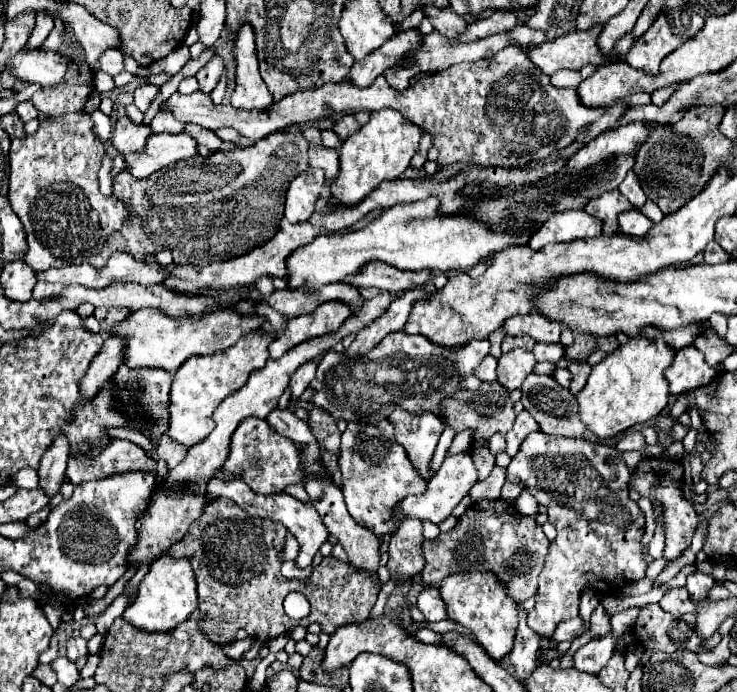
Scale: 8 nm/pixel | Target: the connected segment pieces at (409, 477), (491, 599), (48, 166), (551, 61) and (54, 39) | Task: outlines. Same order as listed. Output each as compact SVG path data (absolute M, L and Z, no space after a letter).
M387 420L375 426L349 422L347 430L341 434L339 448L339 468L341 468L341 490L345 504L353 520L361 526L369 526L373 534L395 534L399 524L395 520L395 506L409 494L423 494L427 490L425 478L413 468L405 450L393 438L393 426Z
M459 572L451 574L441 584L441 598L447 604L449 620L469 628L485 652L493 660L501 660L513 650L513 640L517 632L517 602L513 602L505 590L505 584L489 572Z
M87 112L65 114L59 118L49 118L39 124L37 132L23 138L11 140L9 150L9 192L8 198L13 212L25 226L29 250L25 262L35 270L61 268L69 264L87 262L95 256L109 234L119 230L123 222L129 220L129 206L119 202L115 196L103 196L97 186L97 172L101 168L105 148L93 130L91 116Z
M593 26L589 30L577 30L553 42L545 42L527 52L531 62L539 66L545 74L553 74L561 68L581 70L587 64L601 66L611 60L609 54L601 54L597 38L603 26Z
M55 14L55 28L53 28L53 32L49 34L49 38L43 42L43 48L49 48L49 50L59 50L61 46L61 34L63 34L63 22L61 22L61 16L59 14Z

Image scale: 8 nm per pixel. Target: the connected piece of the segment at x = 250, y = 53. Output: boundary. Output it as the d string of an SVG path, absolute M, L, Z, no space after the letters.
M243 24L237 30L233 38L233 54L235 54L237 72L235 72L235 90L231 96L231 106L243 108L243 110L269 108L273 104L273 98L259 74L259 62L255 54L255 36L249 24Z

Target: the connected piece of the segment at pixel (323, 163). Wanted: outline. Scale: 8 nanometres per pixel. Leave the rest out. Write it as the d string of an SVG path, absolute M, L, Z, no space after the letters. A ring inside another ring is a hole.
M311 144L309 146L309 166L323 168L325 178L333 180L339 172L339 154L333 148L325 148L321 144Z

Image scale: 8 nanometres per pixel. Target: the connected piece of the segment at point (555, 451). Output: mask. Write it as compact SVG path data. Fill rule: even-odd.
M533 432L525 438L521 450L511 458L507 478L529 490L537 498L537 502L547 508L549 522L557 530L555 540L549 544L545 566L541 570L535 608L527 614L527 624L533 632L549 638L559 622L575 618L579 614L579 598L585 588L599 590L599 594L615 594L623 584L645 578L647 560L641 544L641 538L645 534L645 514L637 506L637 502L629 498L627 484L631 472L615 448L587 440L571 440L563 436Z

